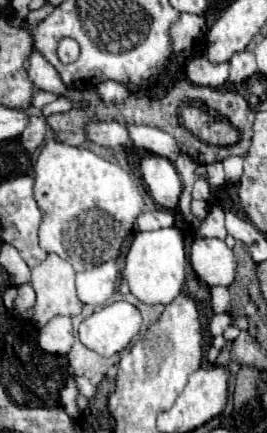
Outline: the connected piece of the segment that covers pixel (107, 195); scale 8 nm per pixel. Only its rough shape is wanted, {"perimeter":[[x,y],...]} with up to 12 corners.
{"perimeter":[[48,140],[40,246],[76,272],[116,260],[144,210],[128,172]]}

